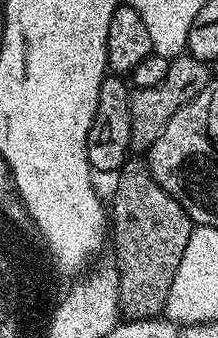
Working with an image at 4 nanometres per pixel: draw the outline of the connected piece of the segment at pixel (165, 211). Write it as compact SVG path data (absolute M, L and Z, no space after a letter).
M145 158L127 159L121 171L117 172L116 179L118 184L114 187L114 204L109 204L108 213L112 222L112 243L114 239L113 258L116 260L119 273L121 314L130 321L152 319L165 312L168 289L172 289L172 277L176 277L176 269L180 269L180 257L184 257L188 237L196 224L190 220L180 201L176 201L167 191L160 189L160 185L152 177L150 164Z

